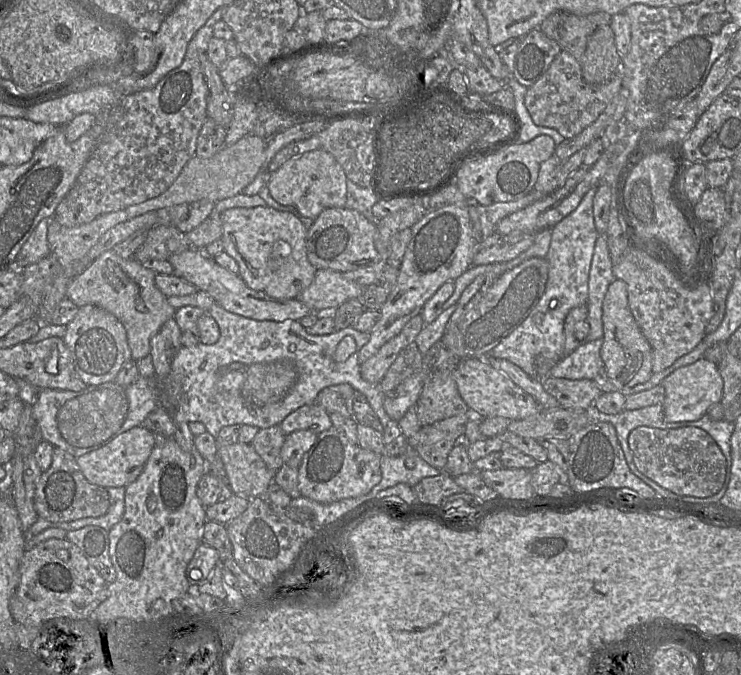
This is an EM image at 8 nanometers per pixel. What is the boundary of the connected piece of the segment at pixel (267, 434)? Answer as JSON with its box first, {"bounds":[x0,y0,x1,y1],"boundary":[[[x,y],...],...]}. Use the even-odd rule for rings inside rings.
{"bounds":[251,425,286,473],"boundary":[[[275,425],[260,429],[251,443],[266,466],[274,473],[284,465],[281,458],[281,449],[286,436],[280,425]]]}

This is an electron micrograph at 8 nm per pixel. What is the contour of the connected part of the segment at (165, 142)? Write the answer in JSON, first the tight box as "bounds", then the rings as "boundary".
{"bounds":[52,7,227,227],"boundary":[[[227,7],[217,9],[196,32],[179,67],[165,75],[155,87],[127,95],[110,109],[106,130],[98,138],[98,146],[71,190],[57,206],[52,219],[66,227],[83,225],[100,215],[157,197],[173,184],[183,167],[196,153],[199,132],[207,118],[208,86],[201,70],[200,55],[207,52],[209,41],[214,37],[214,25],[222,19]]]}

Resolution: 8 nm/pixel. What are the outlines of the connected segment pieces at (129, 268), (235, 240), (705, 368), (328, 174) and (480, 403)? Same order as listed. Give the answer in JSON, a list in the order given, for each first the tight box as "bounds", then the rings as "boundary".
[{"bounds":[66,249,176,361],"boundary":[[[111,249],[102,253],[83,273],[71,280],[66,298],[79,308],[94,305],[113,314],[125,327],[132,359],[138,361],[150,354],[150,339],[166,321],[174,318],[176,312],[156,287],[155,276],[153,270],[145,268],[134,258],[125,260]]]},{"bounds":[219,205,317,298],"boundary":[[[268,205],[254,208],[231,208],[219,214],[222,225],[223,249],[239,266],[238,275],[253,290],[263,291],[274,298],[297,298],[313,281],[317,269],[307,256],[308,229],[300,218],[286,211],[276,210]]]},{"bounds":[661,358,723,422],"boundary":[[[705,358],[678,368],[667,376],[661,385],[665,389],[662,405],[666,422],[699,420],[708,412],[710,406],[721,402],[723,396],[723,379],[718,367]]]},{"bounds":[269,150,347,220],"boundary":[[[313,150],[286,161],[269,174],[272,197],[282,205],[295,207],[302,216],[315,220],[328,208],[344,208],[347,202],[347,176],[335,157],[325,150]]]},{"bounds":[453,358,543,420],"boundary":[[[484,358],[462,359],[453,371],[453,377],[459,394],[467,404],[469,411],[480,418],[500,416],[511,420],[522,420],[543,409],[535,398],[508,376],[494,369]]]}]

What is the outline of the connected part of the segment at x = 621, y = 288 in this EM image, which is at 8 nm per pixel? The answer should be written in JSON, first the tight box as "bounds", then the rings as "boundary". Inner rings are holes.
{"bounds":[601,279,653,392],"boundary":[[[615,279],[608,287],[602,306],[603,345],[601,358],[616,389],[625,392],[647,382],[653,374],[652,348],[640,330],[628,305],[627,284]]]}

